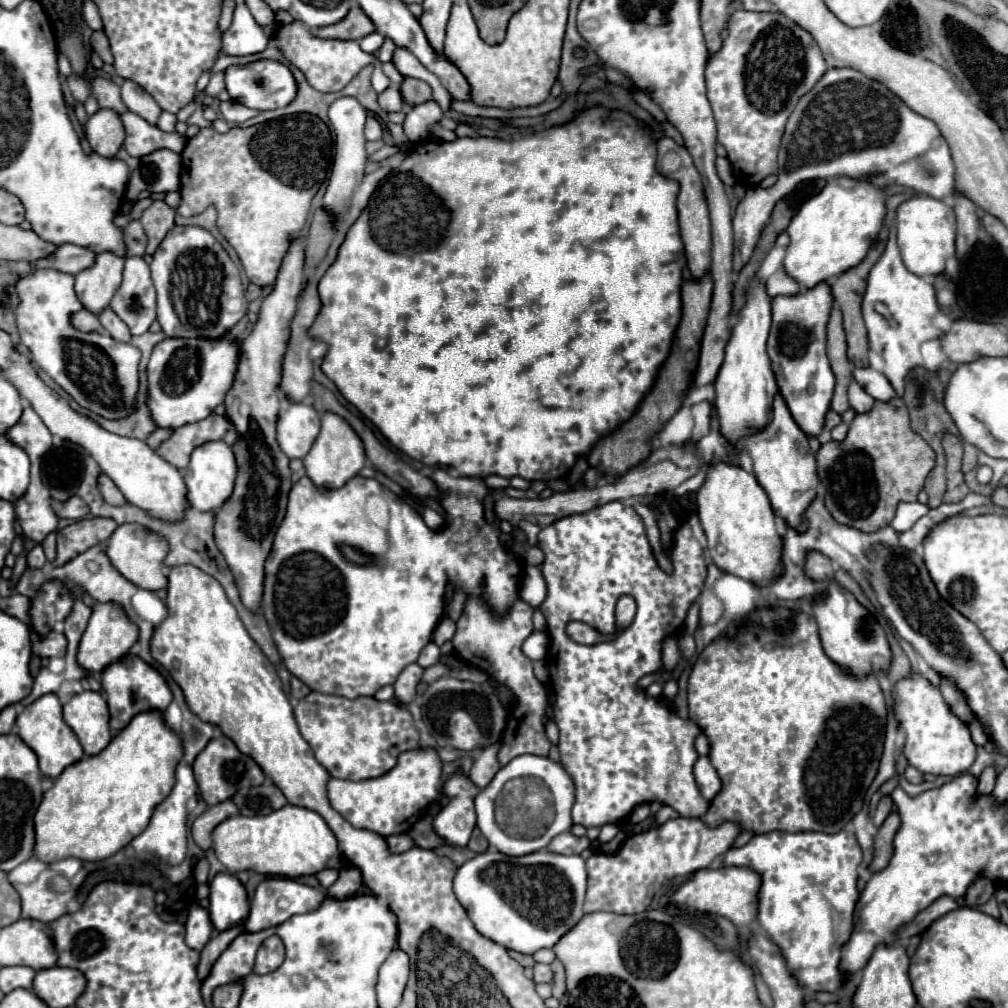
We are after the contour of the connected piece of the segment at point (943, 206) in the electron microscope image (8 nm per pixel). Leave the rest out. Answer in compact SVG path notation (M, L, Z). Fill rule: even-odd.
M912 196L902 202L896 210L896 230L898 230L898 248L906 268L916 276L942 274L946 260L956 254L954 236L956 236L956 218L950 204L928 198Z

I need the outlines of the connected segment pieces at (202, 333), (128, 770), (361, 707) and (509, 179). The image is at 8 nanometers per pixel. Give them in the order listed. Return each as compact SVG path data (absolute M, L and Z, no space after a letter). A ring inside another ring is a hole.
M174 226L154 252L150 268L158 294L158 322L168 338L218 340L248 312L238 268L204 228Z
M138 714L132 718L132 722L120 730L120 734L116 734L100 754L68 766L54 780L54 786L44 792L34 814L34 858L44 864L54 864L64 858L98 862L114 856L132 842L144 826L148 826L152 810L168 796L168 790L172 790L174 768L180 762L180 754L180 740L172 730L168 730L162 714Z
M310 692L294 706L294 716L304 740L310 744L316 760L332 778L368 780L390 772L398 756L408 750L420 750L420 734L412 714L398 702L380 702L372 696L354 700Z
M602 108L584 110L574 122L570 122L566 126L538 130L532 136L528 136L528 140L496 140L496 138L484 138L482 136L482 138L458 138L454 142L430 142L428 140L422 144L424 146L420 146L412 154L408 154L406 160L380 182L380 186L376 188L376 192L370 198L370 204L362 210L358 220L346 232L346 238L338 250L334 264L326 270L326 274L322 276L322 280L318 284L322 308L320 308L314 324L310 326L308 334L314 340L322 340L328 344L328 352L326 352L324 362L322 362L322 372L336 384L340 394L352 406L356 406L370 422L374 422L374 426L384 434L384 438L394 448L402 450L406 456L410 456L422 464L450 466L450 468L456 468L460 472L460 476L478 476L478 478L486 478L490 474L498 474L504 478L522 476L522 478L528 478L530 482L532 480L562 478L568 472L568 466L570 468L574 466L578 456L588 454L592 450L598 436L610 434L614 430L614 426L618 426L620 422L626 422L634 414L638 402L644 398L644 394L654 384L654 378L656 378L660 364L666 360L666 356L670 352L672 336L674 336L674 330L680 322L680 284L682 284L682 268L686 264L684 254L680 254L684 246L680 240L678 214L676 214L676 190L678 190L678 186L676 186L676 182L672 182L656 172L656 140L644 132L642 122L638 122L636 118L632 118L624 112L606 112ZM648 260L660 260L660 264L656 268L648 270L646 268Z

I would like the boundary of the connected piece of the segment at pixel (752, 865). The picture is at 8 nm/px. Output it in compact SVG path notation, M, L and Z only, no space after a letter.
M768 832L754 836L740 848L730 848L718 858L720 866L742 866L760 874L758 914L756 922L768 932L772 942L780 948L790 974L802 988L816 992L836 992L840 988L840 950L850 940L854 928L854 908L860 898L856 888L856 870L862 862L862 850L856 836L850 832Z

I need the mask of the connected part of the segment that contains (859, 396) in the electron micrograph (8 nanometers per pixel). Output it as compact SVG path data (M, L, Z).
M852 380L850 388L848 388L848 400L850 400L850 406L860 414L860 412L868 412L874 404L874 398L870 394L866 394L866 390L856 382Z

